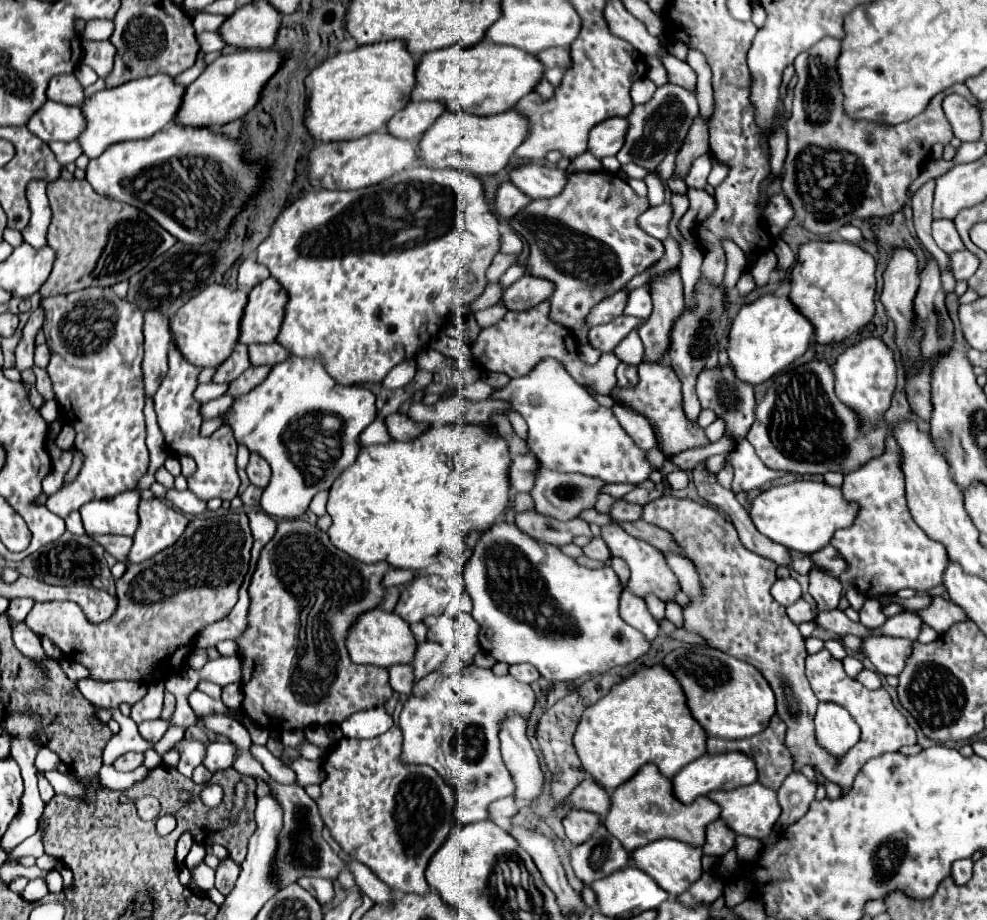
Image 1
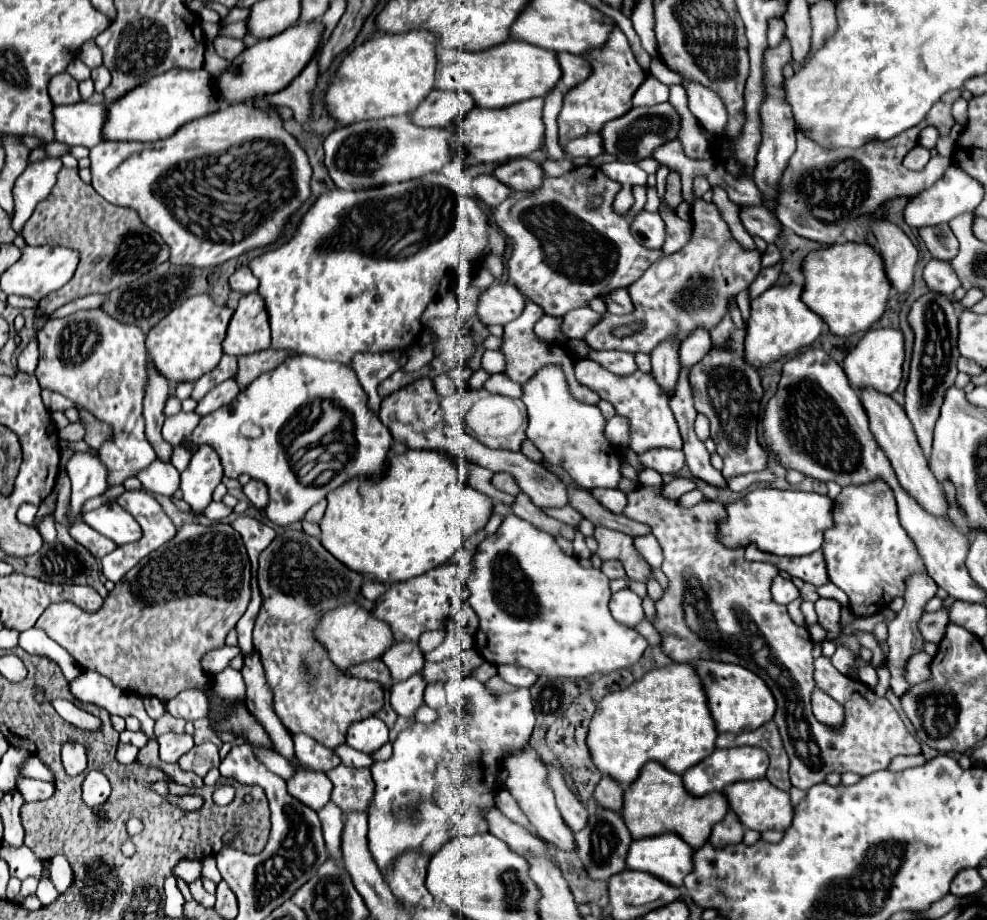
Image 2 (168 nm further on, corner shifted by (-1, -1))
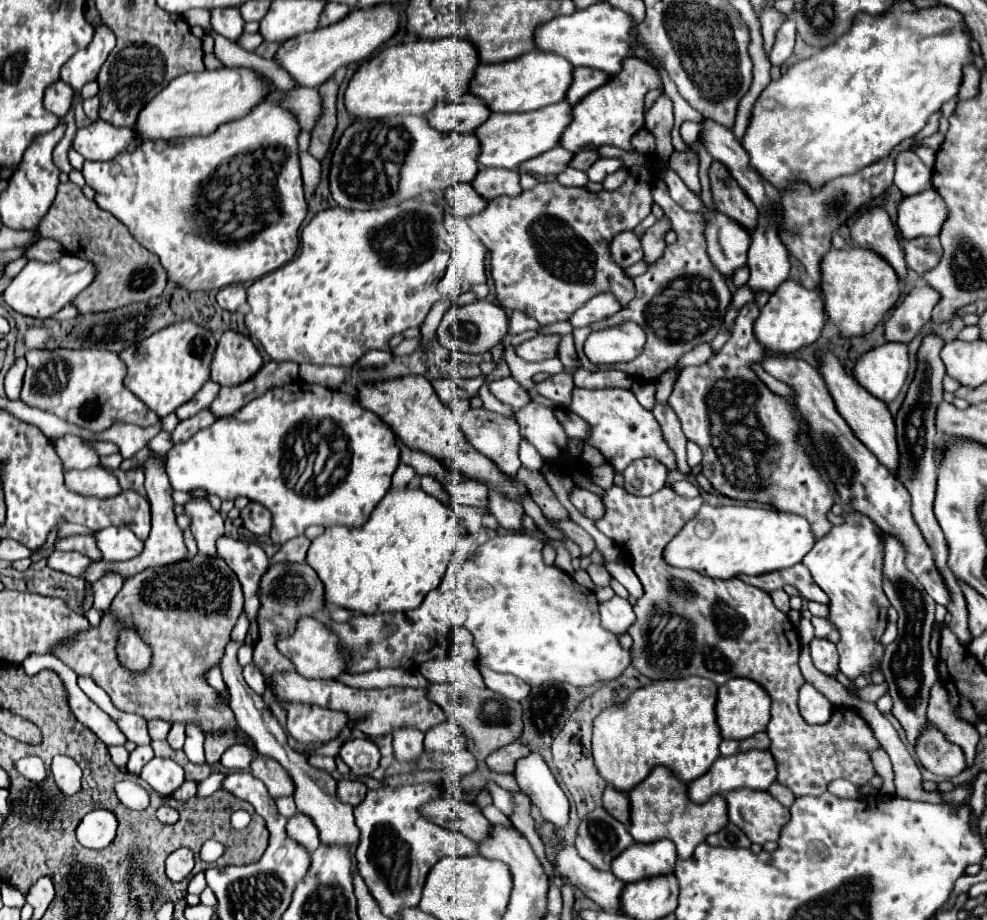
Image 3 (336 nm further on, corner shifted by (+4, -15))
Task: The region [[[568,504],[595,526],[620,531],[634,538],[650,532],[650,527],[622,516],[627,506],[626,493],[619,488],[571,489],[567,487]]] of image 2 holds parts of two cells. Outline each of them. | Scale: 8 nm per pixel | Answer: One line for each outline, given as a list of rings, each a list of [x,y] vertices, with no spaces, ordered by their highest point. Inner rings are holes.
[[[567,486],[566,489],[569,506],[580,513],[584,519],[591,521],[593,525],[620,531],[632,538],[650,532],[650,527],[647,525],[605,509],[603,505],[600,505],[600,503],[594,499],[590,490],[571,489],[571,487]]]
[[[593,488],[590,492],[600,505],[612,513],[622,514],[627,506],[626,493],[619,488]]]

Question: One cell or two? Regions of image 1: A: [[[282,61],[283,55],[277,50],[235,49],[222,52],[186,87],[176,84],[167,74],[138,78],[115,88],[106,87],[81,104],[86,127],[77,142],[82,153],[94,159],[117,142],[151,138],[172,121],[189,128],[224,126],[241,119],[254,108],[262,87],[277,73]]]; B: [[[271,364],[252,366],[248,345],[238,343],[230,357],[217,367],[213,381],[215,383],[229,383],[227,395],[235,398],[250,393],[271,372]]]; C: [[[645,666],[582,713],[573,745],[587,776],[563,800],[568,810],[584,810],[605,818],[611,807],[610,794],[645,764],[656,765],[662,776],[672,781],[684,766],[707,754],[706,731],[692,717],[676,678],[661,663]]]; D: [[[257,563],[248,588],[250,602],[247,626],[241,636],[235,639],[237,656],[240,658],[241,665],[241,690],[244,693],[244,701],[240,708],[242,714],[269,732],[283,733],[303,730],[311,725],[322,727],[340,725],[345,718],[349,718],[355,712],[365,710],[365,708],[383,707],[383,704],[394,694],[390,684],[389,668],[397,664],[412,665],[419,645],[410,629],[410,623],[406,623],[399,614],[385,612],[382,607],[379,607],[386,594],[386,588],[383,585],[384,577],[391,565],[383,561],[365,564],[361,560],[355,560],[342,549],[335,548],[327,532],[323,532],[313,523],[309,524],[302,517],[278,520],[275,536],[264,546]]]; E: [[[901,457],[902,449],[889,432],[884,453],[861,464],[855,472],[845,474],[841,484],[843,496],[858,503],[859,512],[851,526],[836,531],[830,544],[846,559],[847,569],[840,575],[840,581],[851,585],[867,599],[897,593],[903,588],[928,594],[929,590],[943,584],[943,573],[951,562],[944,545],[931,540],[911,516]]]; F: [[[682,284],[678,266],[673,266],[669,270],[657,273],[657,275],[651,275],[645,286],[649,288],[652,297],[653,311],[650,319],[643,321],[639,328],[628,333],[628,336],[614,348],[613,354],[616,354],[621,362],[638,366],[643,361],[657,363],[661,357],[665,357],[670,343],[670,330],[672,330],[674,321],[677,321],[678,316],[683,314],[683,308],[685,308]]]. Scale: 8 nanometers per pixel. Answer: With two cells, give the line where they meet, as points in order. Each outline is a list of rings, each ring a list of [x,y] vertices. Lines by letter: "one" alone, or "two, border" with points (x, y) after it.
A: two, border (185, 87), (179, 104), (173, 121)
B: two, border (252, 366), (248, 367), (229, 383)
C: two, border (587, 775), (599, 785), (610, 793)
D: two, border (378, 607), (365, 611), (354, 622), (346, 634), (345, 648), (355, 663), (388, 668)
E: one
F: two, border (639, 328), (637, 334), (644, 349), (644, 360)

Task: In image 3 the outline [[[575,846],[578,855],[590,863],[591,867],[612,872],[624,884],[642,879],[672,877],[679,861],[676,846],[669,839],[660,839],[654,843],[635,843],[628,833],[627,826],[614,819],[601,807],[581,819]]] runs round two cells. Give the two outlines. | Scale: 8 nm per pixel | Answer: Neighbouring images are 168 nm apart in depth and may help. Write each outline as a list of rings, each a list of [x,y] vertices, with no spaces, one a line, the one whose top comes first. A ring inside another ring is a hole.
[[[604,808],[591,811],[577,829],[575,846],[578,855],[600,871],[611,872],[612,862],[631,843],[627,826],[614,819]]]
[[[669,839],[654,843],[631,843],[612,862],[613,875],[626,883],[642,879],[672,877],[679,861],[676,846]]]

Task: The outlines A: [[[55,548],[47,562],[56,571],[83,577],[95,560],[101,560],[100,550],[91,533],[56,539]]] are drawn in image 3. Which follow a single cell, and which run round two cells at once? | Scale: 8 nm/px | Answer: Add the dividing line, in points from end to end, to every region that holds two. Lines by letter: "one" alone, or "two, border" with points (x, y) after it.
A: two, border (56, 549), (78, 550), (94, 560)

